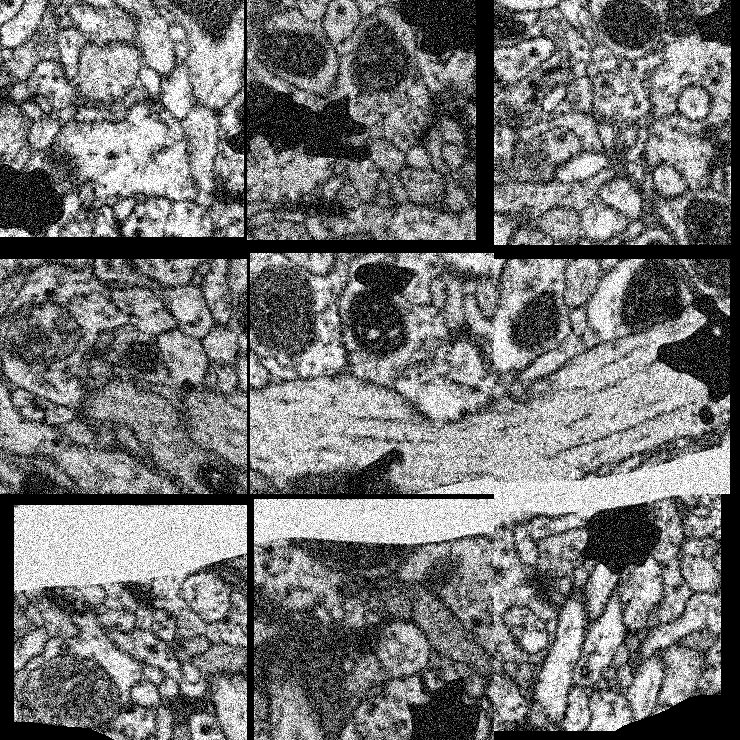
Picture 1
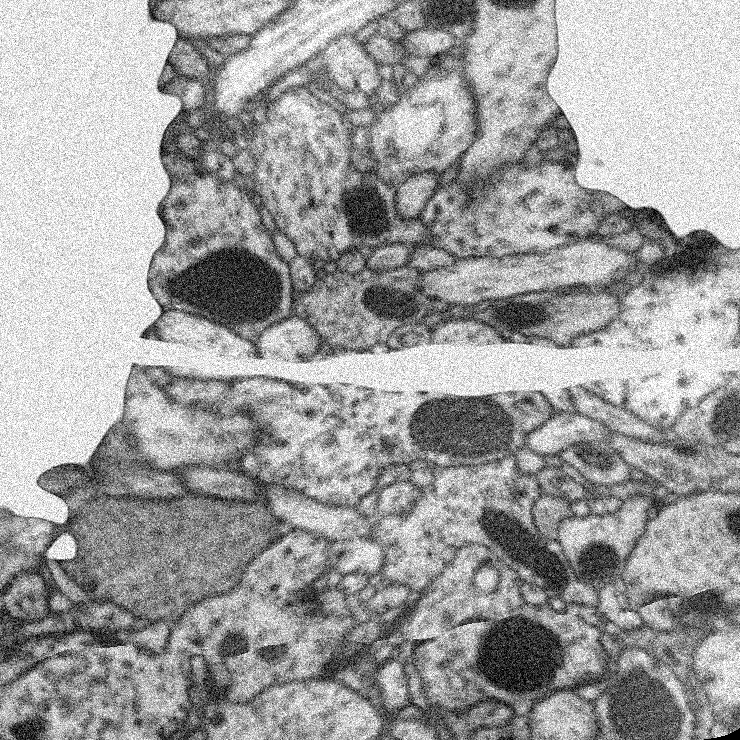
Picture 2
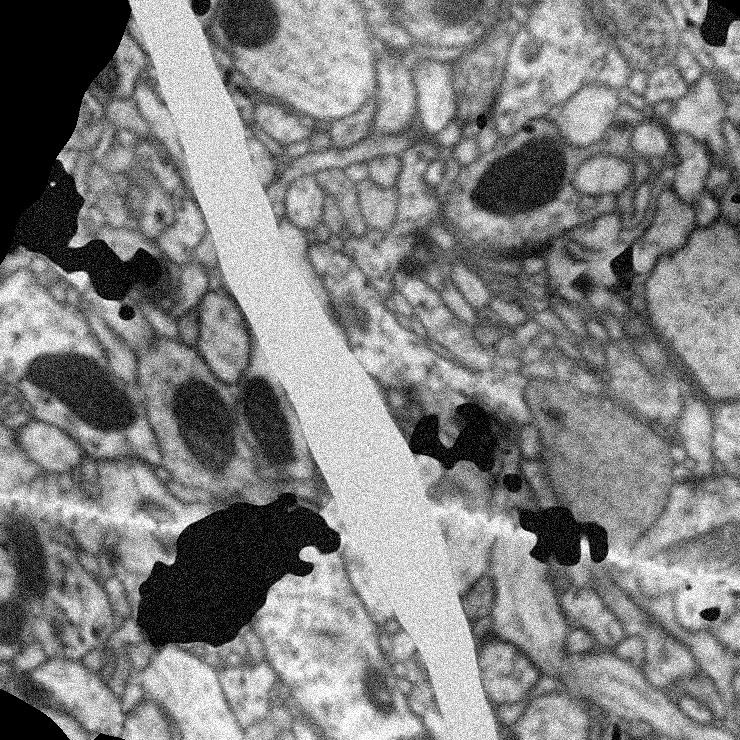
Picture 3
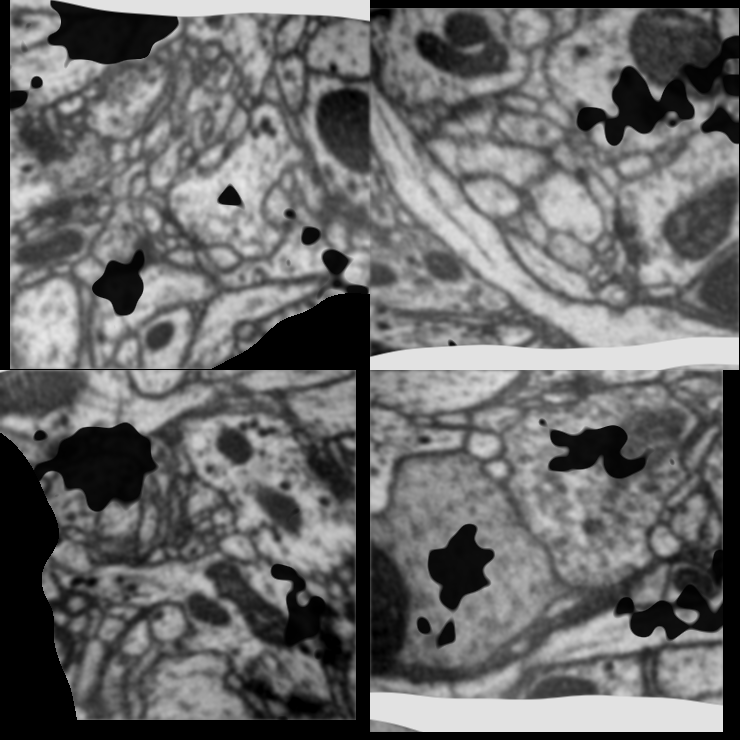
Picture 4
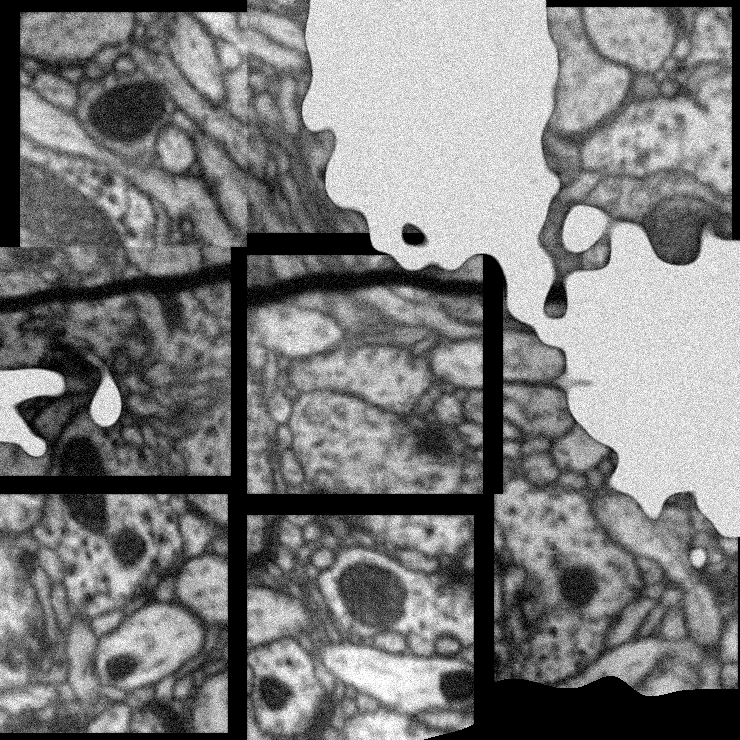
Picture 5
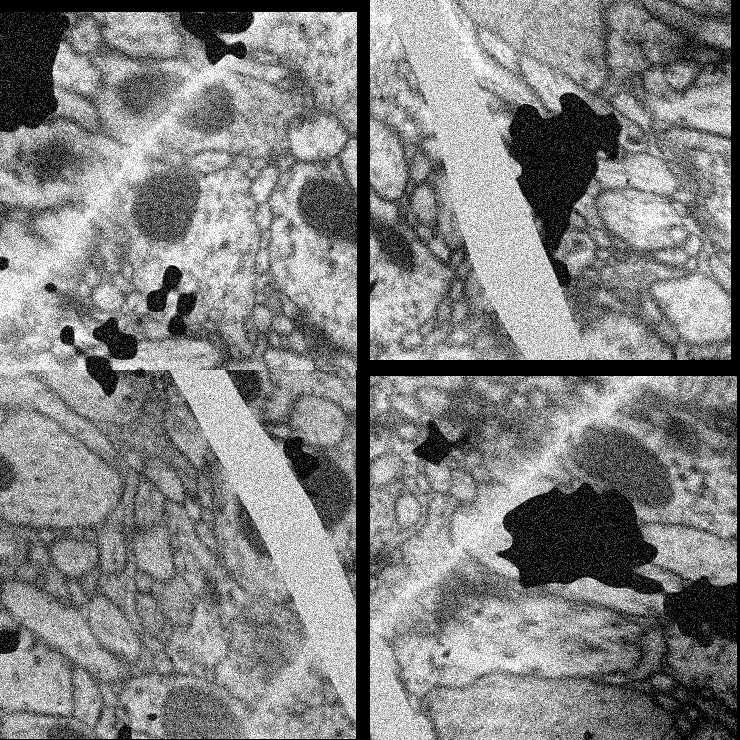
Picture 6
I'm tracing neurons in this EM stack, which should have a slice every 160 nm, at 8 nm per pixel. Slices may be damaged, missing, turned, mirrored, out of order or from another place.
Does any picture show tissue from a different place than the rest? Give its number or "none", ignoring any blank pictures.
1

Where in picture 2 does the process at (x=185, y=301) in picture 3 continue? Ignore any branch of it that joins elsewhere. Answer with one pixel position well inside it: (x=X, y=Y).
(x=619, y=420)

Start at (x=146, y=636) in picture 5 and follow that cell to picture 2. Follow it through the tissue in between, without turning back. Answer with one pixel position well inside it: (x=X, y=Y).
(x=241, y=6)

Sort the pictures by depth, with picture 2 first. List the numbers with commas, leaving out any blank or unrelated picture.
2, 6, 3, 5, 4

